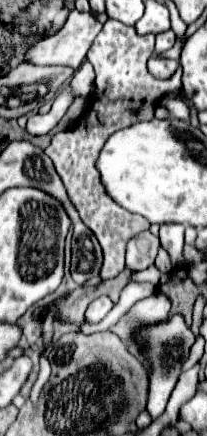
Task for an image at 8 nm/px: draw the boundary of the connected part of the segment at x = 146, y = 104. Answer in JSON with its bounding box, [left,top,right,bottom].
[45,19,181,279]

